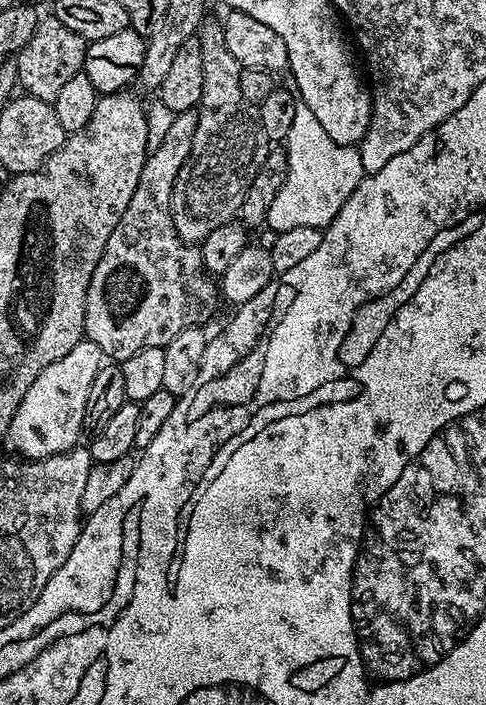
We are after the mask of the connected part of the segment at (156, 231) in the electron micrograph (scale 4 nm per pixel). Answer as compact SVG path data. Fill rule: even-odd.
M198 111L175 113L162 144L149 151L148 161L142 166L142 178L138 178L138 188L134 190L134 198L130 198L130 206L126 206L122 222L114 226L114 234L110 234L110 242L106 242L102 258L98 258L98 266L94 266L90 290L86 290L84 335L113 361L123 362L130 358L130 354L138 354L138 350L165 348L177 334L182 334L182 330L203 325L203 320L210 319L216 312L217 281L205 268L199 247L185 244L174 230L169 208L172 187L188 160L197 126Z

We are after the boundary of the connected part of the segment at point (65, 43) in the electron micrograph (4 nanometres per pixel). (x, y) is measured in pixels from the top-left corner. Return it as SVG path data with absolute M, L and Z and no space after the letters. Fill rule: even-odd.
M45 15L38 22L30 42L26 42L26 46L22 46L22 50L14 57L19 87L34 98L42 98L49 102L56 100L62 86L66 86L66 82L70 82L74 74L84 71L84 55L88 45L89 41L74 34L70 26L62 26L56 15Z

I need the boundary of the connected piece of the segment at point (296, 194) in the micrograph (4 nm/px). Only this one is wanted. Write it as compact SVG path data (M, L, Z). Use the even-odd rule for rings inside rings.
M297 106L286 141L286 151L286 182L270 205L267 227L272 227L273 233L294 230L297 226L314 226L323 230L335 218L338 210L342 210L346 198L354 194L356 187L365 178L360 149L334 142L334 138L330 138L326 130L322 130L318 118L314 118L308 108Z

